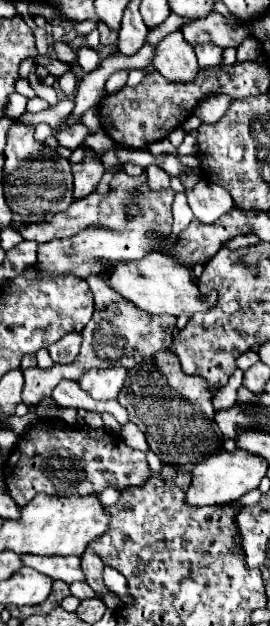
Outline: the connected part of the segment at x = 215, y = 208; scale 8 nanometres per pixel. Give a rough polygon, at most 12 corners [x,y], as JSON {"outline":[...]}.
{"outline":[[200,180],[188,190],[170,188],[188,198],[200,222],[216,222],[234,204],[226,190]]}

